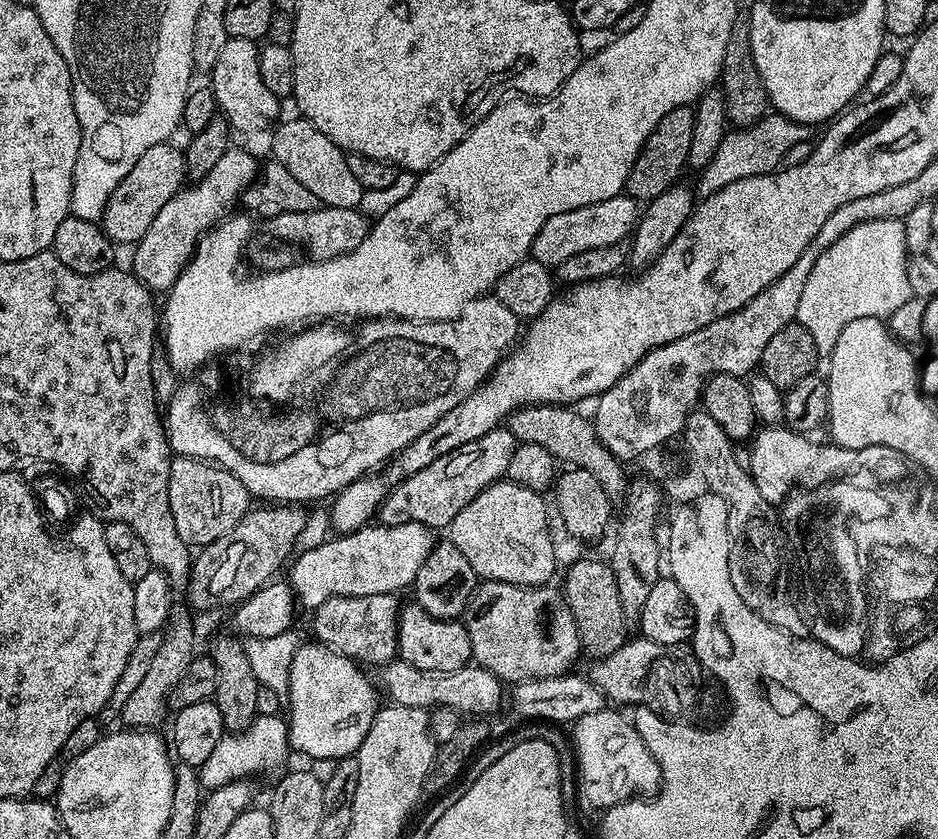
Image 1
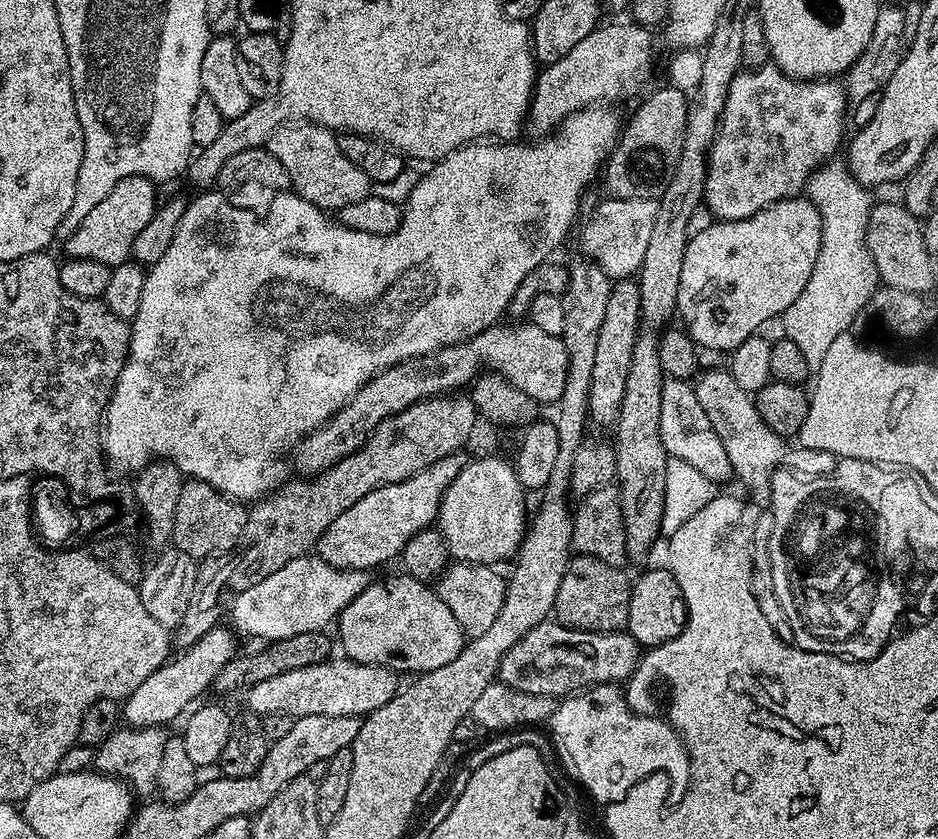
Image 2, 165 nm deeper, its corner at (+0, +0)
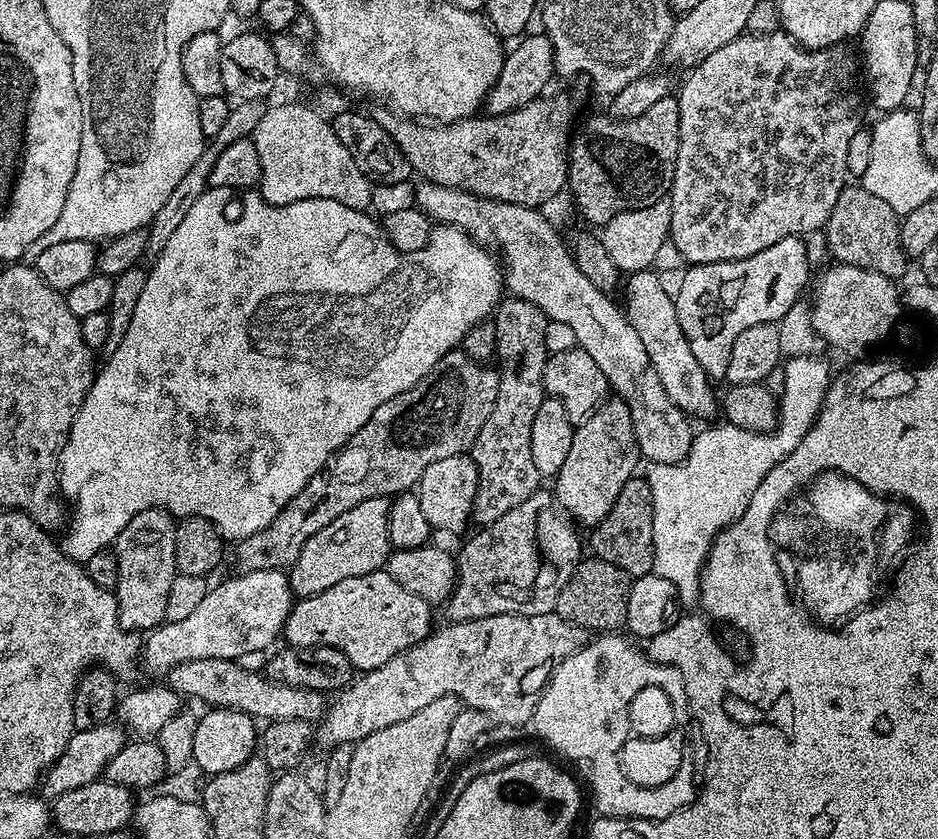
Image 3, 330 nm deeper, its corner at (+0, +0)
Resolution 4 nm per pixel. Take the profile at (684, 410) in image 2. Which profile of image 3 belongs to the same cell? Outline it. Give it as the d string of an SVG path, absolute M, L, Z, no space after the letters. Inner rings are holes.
M427 182L421 183L415 189L415 203L420 211L425 212L433 221L458 227L477 242L493 240L500 247L499 255L506 265L507 291L520 300L529 300L531 304L541 308L549 320L566 322L566 326L574 330L578 347L586 350L586 354L590 354L590 358L598 362L602 374L606 374L609 389L619 399L628 403L630 418L634 422L634 438L640 447L640 455L645 461L654 464L681 464L688 457L694 435L693 421L688 413L674 406L674 402L670 402L670 394L662 390L662 382L658 382L658 370L654 370L650 362L650 354L646 354L646 346L642 346L634 326L630 326L623 307L617 301L615 304L609 293L598 290L598 286L594 286L594 282L590 282L590 278L586 278L586 274L578 270L578 266L572 261L566 240L556 233L555 226L543 216L540 208L498 202L457 188L447 188Z

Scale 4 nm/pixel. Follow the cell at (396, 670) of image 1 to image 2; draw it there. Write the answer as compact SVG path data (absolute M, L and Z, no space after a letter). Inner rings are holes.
M329 658L310 666L301 666L298 670L266 678L266 682L245 688L242 693L243 707L261 718L270 714L286 714L293 718L310 714L363 718L378 710L378 706L386 706L386 702L396 696L398 676L391 668L354 662L347 658L336 659Z

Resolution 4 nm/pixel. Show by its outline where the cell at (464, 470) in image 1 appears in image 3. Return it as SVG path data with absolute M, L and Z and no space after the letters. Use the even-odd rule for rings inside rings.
M387 496L366 498L366 502L358 502L354 510L346 510L346 514L334 518L330 526L322 526L314 538L302 546L296 561L290 569L292 591L303 598L322 594L322 590L330 590L330 586L338 586L345 578L358 578L362 574L381 571L388 563L390 545L388 542L388 506Z

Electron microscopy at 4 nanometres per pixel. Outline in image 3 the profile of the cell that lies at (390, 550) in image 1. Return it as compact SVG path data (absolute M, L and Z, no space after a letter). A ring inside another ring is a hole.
M258 570L236 574L233 580L224 580L220 585L209 587L206 598L186 618L179 622L164 622L147 633L142 644L142 664L152 672L167 674L182 662L194 662L202 658L222 658L239 661L242 654L250 650L264 652L271 649L277 639L281 639L284 623L294 603L294 593L289 577L280 570Z

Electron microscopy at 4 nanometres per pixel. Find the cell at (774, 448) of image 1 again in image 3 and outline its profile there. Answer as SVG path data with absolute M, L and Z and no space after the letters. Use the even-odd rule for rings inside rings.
M645 270L642 272L633 272L623 281L622 292L624 288L624 300L622 307L624 315L627 316L630 326L634 326L634 331L638 333L638 338L642 346L646 346L646 354L650 354L650 362L654 370L658 370L658 382L662 382L662 390L670 394L670 402L678 406L682 411L688 413L689 417L697 418L701 416L704 422L708 422L712 415L718 412L718 392L714 389L713 381L708 379L707 374L698 366L698 358L694 358L694 350L690 350L690 342L686 342L686 334L682 334L682 326L678 322L676 313L676 301L671 291L664 289L661 277L655 271Z

